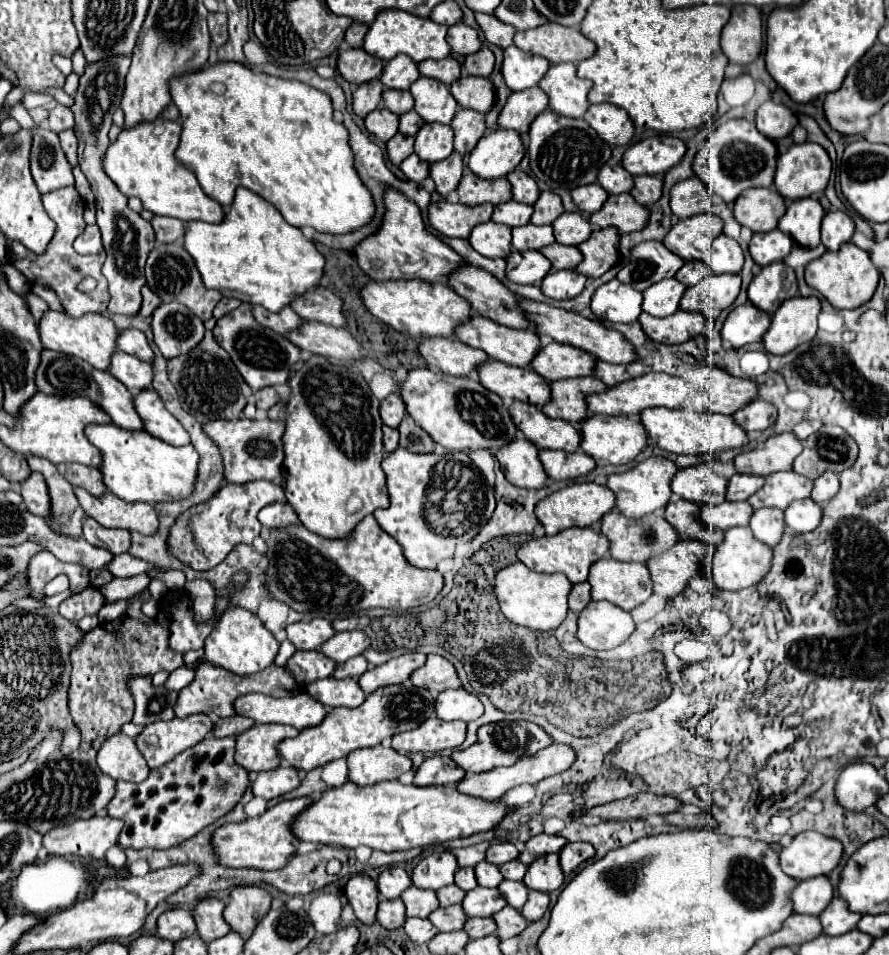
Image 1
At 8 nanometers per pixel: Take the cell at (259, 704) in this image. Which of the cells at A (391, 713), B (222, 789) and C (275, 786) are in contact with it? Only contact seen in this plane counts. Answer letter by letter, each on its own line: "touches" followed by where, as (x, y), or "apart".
A: touches (317, 723)
B: apart
C: apart

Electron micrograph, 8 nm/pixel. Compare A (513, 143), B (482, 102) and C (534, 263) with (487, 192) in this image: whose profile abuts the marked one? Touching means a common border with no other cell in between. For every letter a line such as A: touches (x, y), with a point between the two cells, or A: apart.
A: touches (487, 179)
B: apart
C: apart

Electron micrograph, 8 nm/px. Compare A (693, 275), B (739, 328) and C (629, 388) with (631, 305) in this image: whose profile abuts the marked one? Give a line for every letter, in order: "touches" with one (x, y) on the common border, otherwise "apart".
A: apart
B: apart
C: apart

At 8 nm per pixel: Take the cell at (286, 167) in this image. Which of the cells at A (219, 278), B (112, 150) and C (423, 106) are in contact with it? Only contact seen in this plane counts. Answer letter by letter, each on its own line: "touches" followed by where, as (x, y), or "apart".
A: touches (266, 201)
B: touches (192, 170)
C: apart

